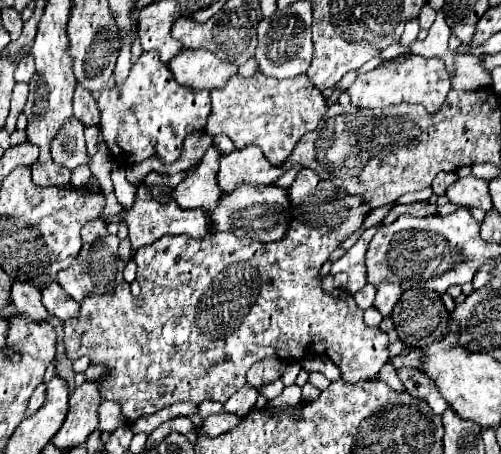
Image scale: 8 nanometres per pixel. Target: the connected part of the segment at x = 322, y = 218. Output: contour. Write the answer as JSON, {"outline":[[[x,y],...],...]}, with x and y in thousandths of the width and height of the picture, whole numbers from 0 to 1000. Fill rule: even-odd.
{"outline":[[[599,372],[595,390],[579,416],[583,416],[583,452],[591,452],[591,487],[583,487],[583,504],[575,504],[575,522],[567,522],[567,531],[515,535],[515,531],[495,531],[495,526],[471,526],[463,513],[443,513],[443,509],[415,513],[415,522],[399,522],[399,526],[383,526],[383,522],[367,522],[367,518],[327,518],[315,531],[307,531],[303,540],[287,540],[287,548],[271,553],[267,575],[275,584],[275,619],[283,632],[283,645],[275,654],[267,654],[259,645],[259,628],[248,619],[236,626],[224,645],[168,659],[160,667],[160,698],[128,707],[132,786],[148,795],[148,791],[156,791],[156,782],[172,782],[172,786],[180,786],[184,800],[212,800],[220,808],[216,822],[204,826],[204,835],[208,835],[204,839],[204,874],[236,883],[244,896],[244,910],[255,927],[315,910],[327,896],[335,896],[343,888],[363,888],[363,883],[379,883],[391,892],[399,892],[411,879],[451,888],[483,848],[491,848],[491,817],[511,795],[519,795],[523,786],[535,786],[535,782],[551,782],[567,795],[607,791],[615,782],[651,782],[655,791],[663,791],[663,800],[671,800],[679,808],[683,835],[695,844],[743,835],[762,813],[762,804],[774,795],[774,786],[778,786],[774,782],[774,738],[758,725],[739,725],[727,716],[723,685],[711,676],[703,650],[699,650],[699,667],[691,667],[695,663],[691,641],[671,637],[663,650],[647,650],[643,632],[639,632],[639,588],[647,584],[655,562],[671,548],[671,540],[683,526],[699,522],[703,513],[711,513],[723,500],[727,478],[743,460],[735,460],[735,452],[727,452],[727,443],[711,443],[711,434],[695,434],[695,425],[687,425],[679,416],[663,416],[659,407],[647,407],[623,372]],[[415,733],[443,733],[443,742],[427,747]]]}

